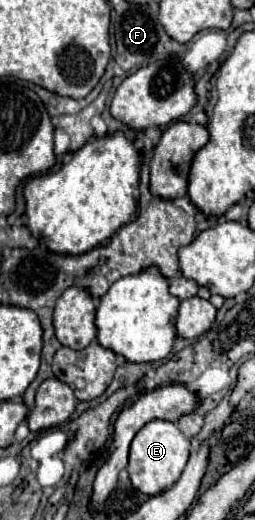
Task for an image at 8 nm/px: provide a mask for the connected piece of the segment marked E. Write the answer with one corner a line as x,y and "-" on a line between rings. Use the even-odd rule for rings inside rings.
152,420
134,436
130,446
128,472
132,486
148,496
160,494
176,484
176,480
182,476
188,464
188,458
190,458
190,440
176,428
176,424
168,420

